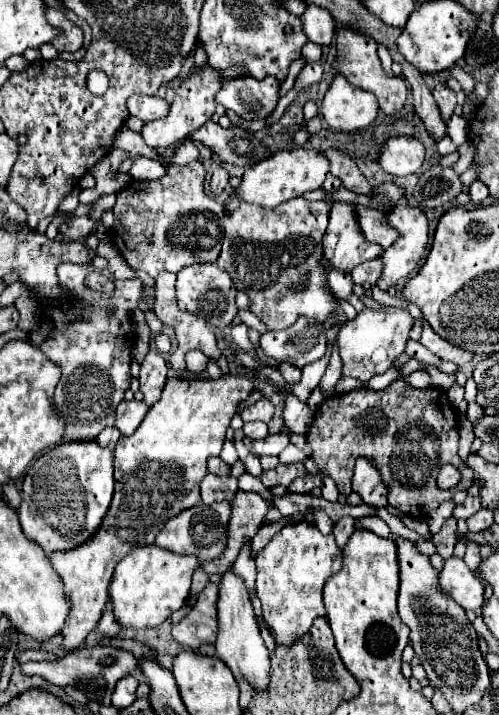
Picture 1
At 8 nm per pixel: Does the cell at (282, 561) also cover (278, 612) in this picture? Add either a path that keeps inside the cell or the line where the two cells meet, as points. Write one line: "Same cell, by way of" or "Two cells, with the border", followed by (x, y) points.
Same cell, by way of (282, 587)

